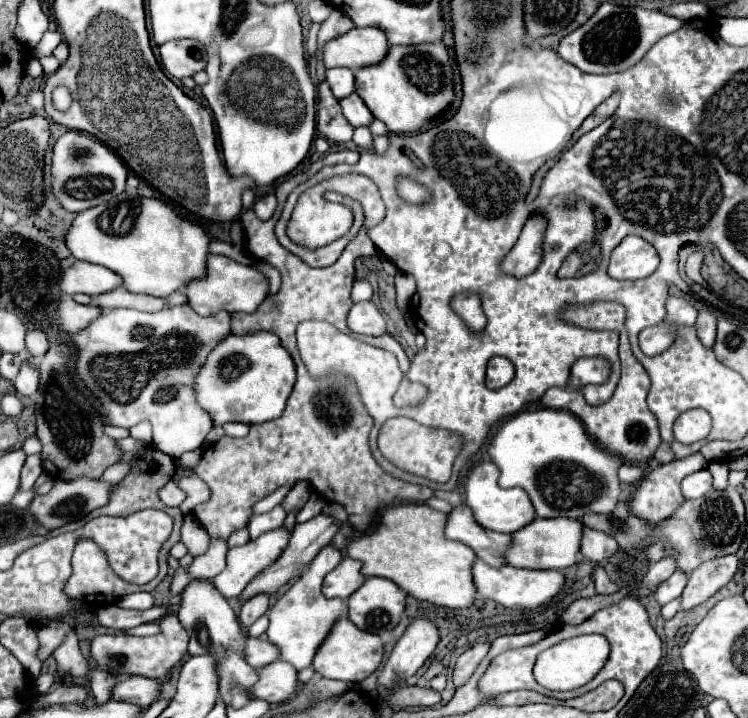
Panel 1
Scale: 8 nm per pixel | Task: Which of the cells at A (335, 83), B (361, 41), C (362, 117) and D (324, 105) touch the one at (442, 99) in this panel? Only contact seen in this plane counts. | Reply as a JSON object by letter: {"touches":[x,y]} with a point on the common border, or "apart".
{"A":{"touches":[354,80]},"B":{"touches":[373,63]},"C":{"touches":[364,103]},"D":"apart"}

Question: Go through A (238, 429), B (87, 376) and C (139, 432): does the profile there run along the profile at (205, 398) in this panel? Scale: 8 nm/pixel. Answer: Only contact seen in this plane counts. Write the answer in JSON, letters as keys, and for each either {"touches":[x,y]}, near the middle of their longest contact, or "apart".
{"A":{"touches":[235,421]},"B":{"touches":[195,376]},"C":"apart"}

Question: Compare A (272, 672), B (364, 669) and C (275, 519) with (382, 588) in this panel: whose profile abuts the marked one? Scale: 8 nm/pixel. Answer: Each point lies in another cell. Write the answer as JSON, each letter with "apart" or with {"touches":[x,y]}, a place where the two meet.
{"A":"apart","B":{"touches":[359,627]},"C":"apart"}

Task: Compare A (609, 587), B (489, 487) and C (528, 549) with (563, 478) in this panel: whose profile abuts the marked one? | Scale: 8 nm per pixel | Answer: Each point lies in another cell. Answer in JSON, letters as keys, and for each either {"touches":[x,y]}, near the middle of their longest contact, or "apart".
{"A":"apart","B":{"touches":[513,487]},"C":{"touches":[558,517]}}

